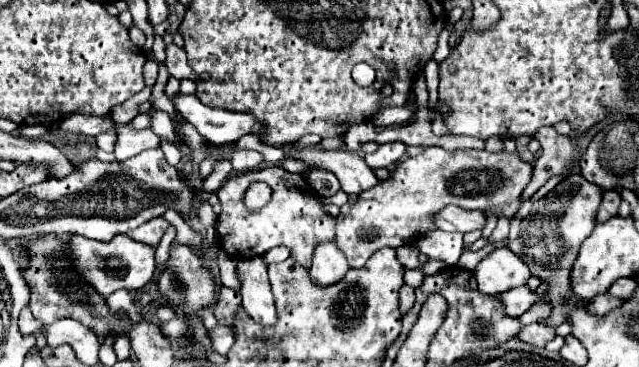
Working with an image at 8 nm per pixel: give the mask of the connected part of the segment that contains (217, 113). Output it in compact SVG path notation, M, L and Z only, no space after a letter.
M182 95L174 99L174 107L184 115L188 123L196 127L196 131L214 145L238 141L242 135L264 135L264 125L256 121L250 113L236 113L230 109L206 107L196 95Z

